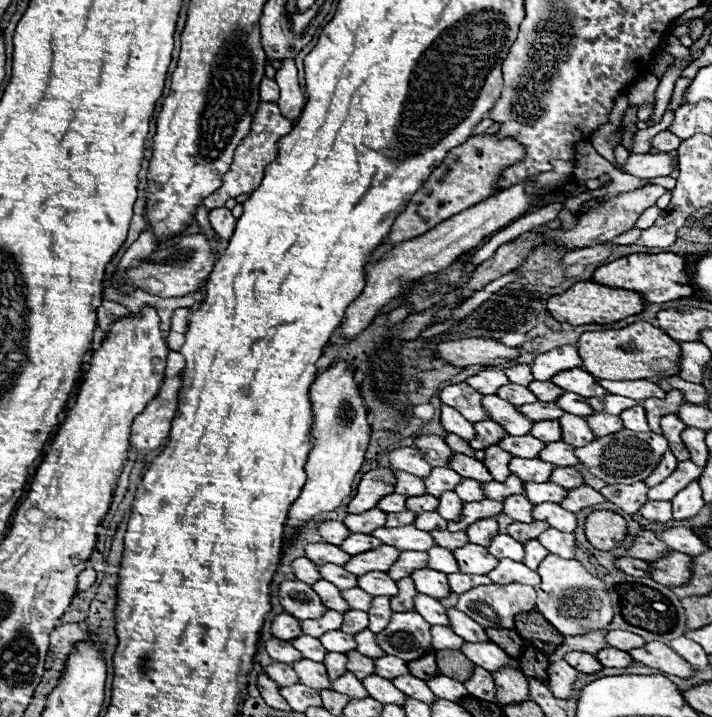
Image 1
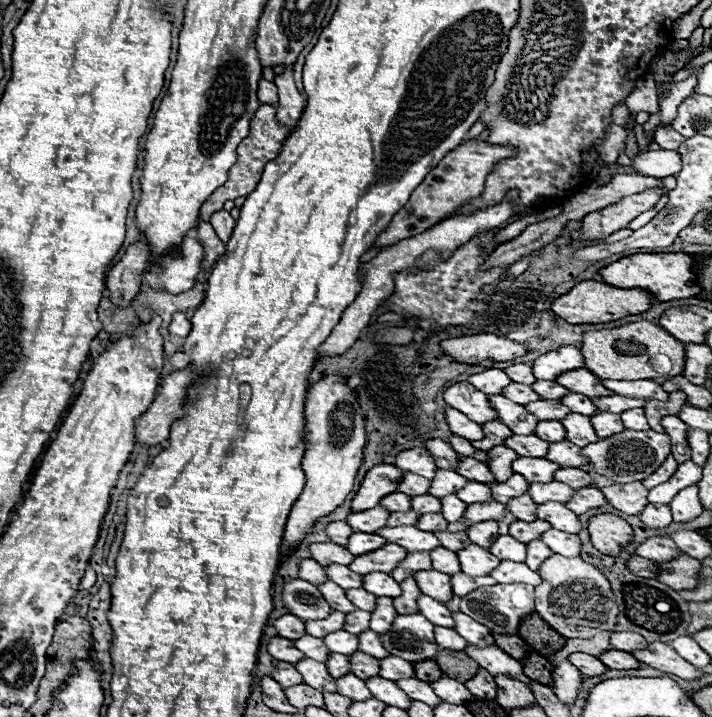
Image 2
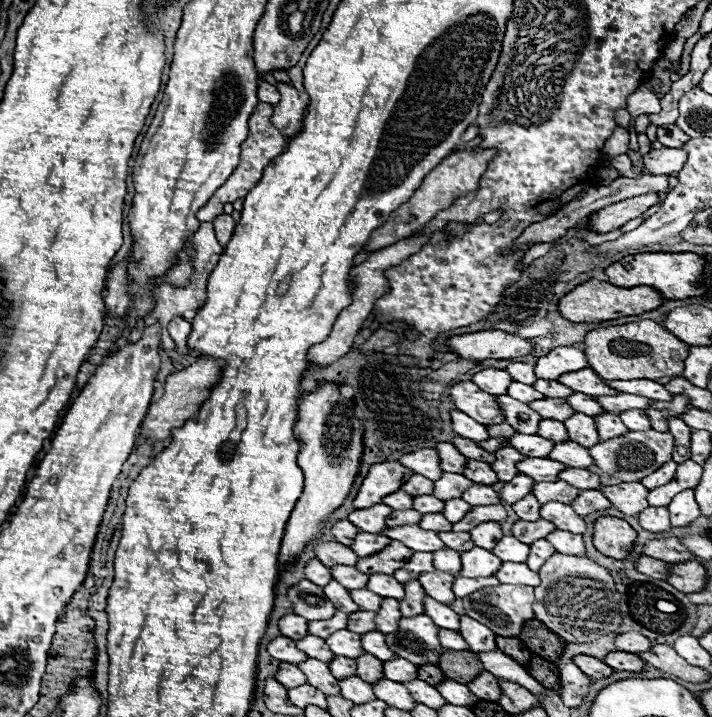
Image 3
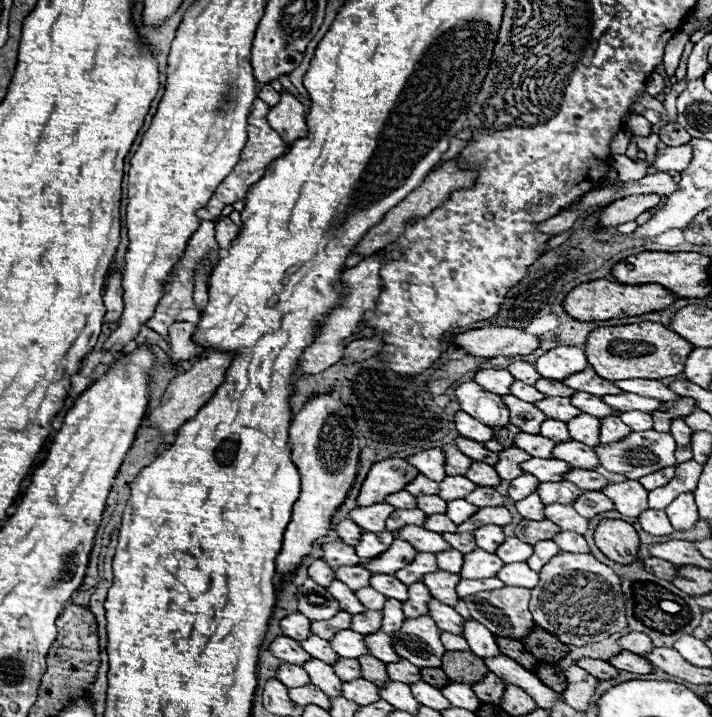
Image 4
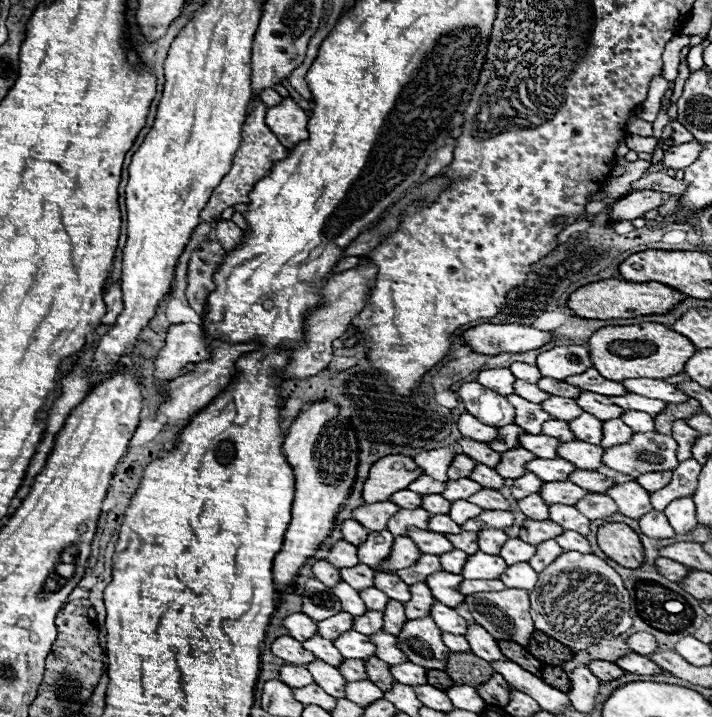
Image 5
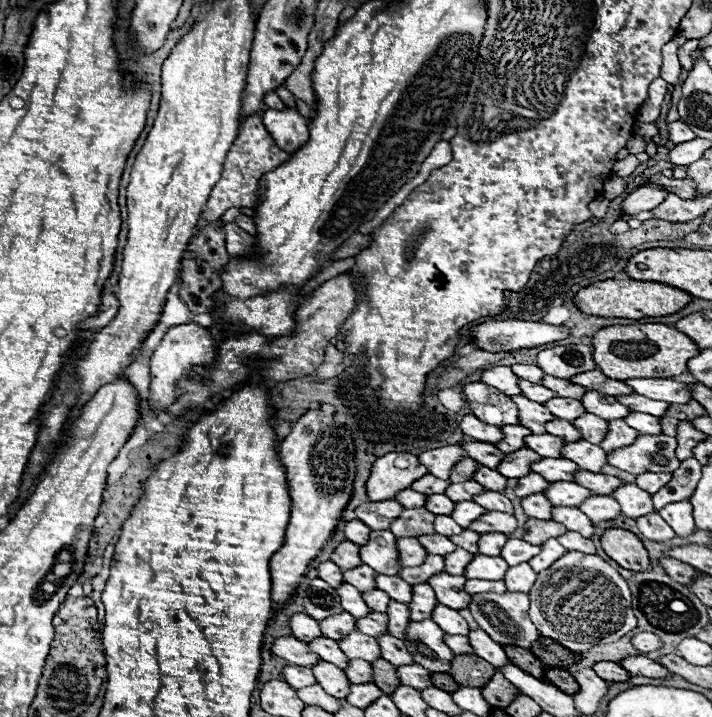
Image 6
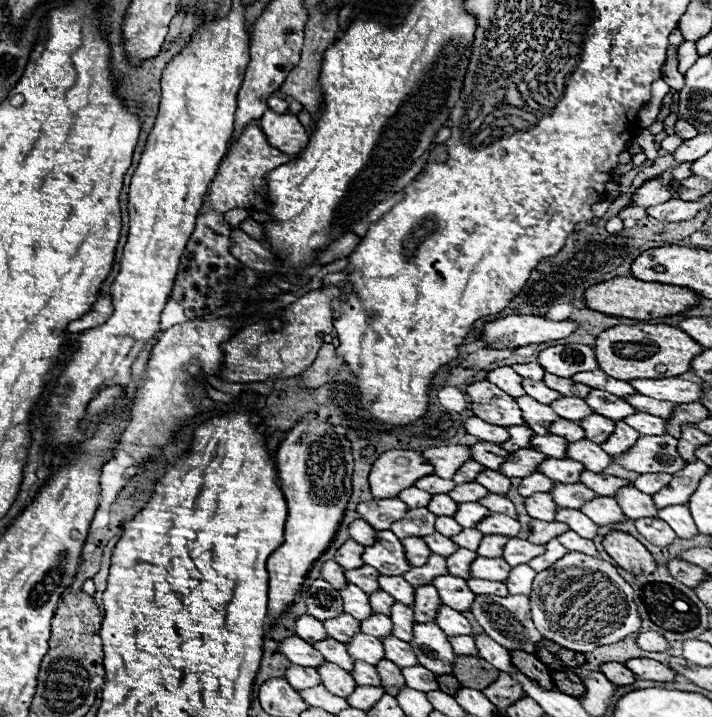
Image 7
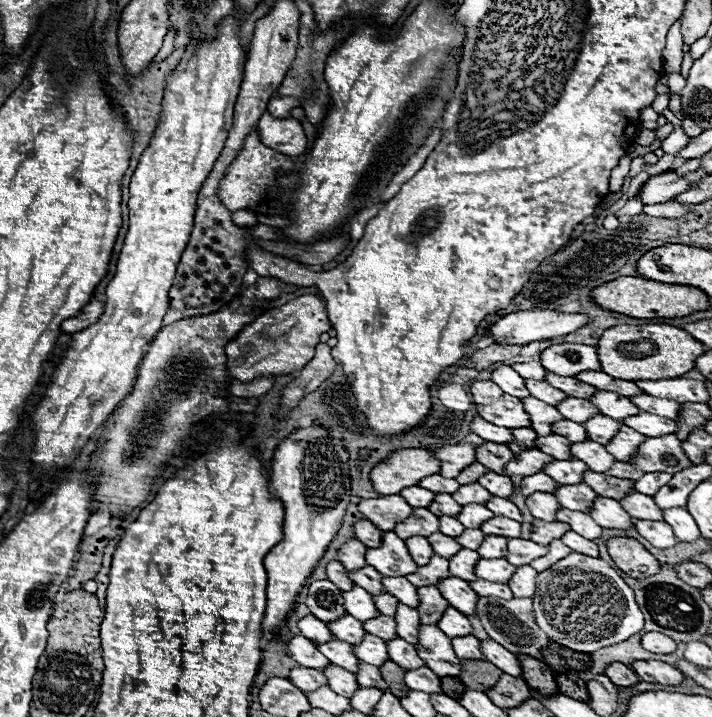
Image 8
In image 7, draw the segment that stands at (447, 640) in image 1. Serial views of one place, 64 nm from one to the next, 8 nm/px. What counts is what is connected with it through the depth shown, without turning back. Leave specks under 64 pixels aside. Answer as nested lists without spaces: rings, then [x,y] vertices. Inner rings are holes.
[[[450,636],[448,642],[452,644],[456,656],[476,656],[478,654],[472,636]]]

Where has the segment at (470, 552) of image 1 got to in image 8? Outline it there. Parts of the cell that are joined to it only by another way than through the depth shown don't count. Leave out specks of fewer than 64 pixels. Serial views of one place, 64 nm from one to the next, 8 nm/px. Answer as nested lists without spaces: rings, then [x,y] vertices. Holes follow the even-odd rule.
[[[480,558],[476,562],[474,574],[482,580],[490,580],[490,582],[500,582],[500,584],[508,584],[508,578],[512,576],[512,570],[516,570],[512,564],[506,562],[506,558]]]

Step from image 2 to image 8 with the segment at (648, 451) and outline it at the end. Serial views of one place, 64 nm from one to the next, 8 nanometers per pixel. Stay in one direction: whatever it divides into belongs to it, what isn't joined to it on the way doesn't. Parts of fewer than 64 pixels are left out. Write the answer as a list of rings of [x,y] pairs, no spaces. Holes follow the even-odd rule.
[[[674,434],[646,438],[630,464],[642,472],[664,470],[668,474],[676,474],[676,470],[684,470],[684,466],[692,466],[692,462],[684,456],[680,440]]]

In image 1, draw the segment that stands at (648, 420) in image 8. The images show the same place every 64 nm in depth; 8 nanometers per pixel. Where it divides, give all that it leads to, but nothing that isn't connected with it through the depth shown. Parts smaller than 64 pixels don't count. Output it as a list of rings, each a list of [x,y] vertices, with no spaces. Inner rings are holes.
[[[642,404],[624,410],[620,414],[620,418],[622,418],[622,422],[624,422],[624,426],[628,430],[634,430],[634,432],[648,432],[650,430],[648,422],[646,422],[646,414],[644,414],[644,406]]]

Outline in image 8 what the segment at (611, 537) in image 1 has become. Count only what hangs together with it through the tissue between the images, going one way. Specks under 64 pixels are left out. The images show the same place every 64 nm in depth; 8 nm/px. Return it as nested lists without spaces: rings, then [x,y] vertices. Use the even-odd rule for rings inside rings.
[[[612,536],[606,540],[606,548],[616,566],[632,578],[648,578],[660,570],[658,560],[634,538]]]

